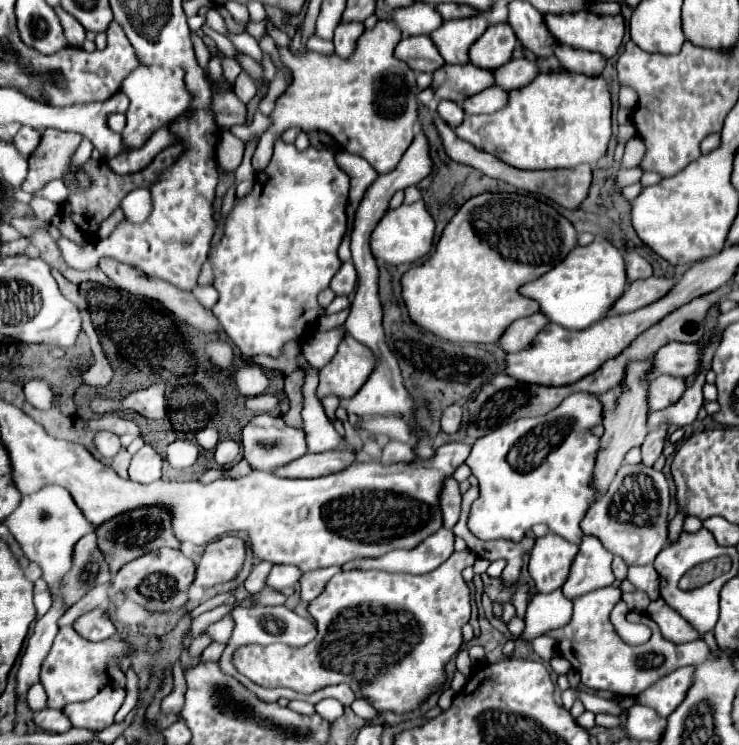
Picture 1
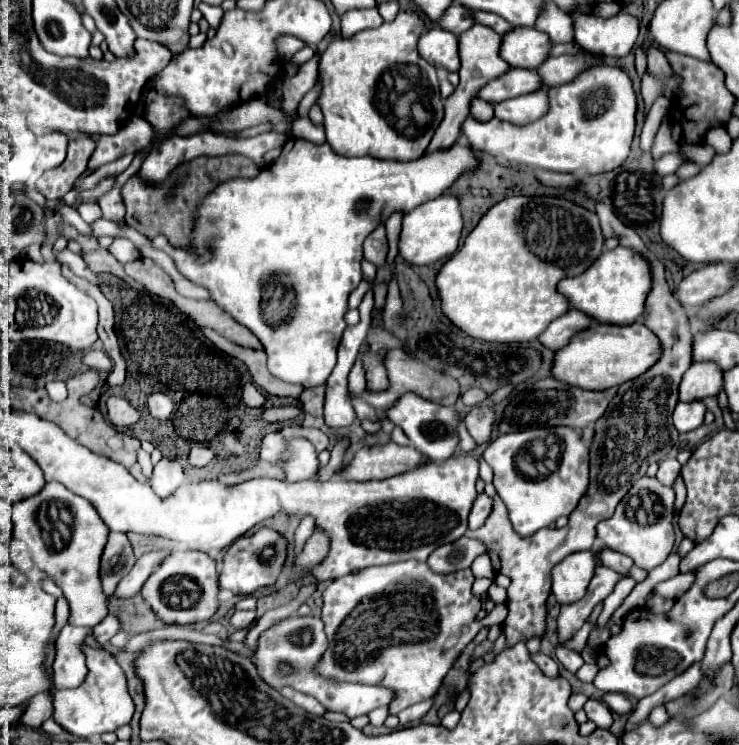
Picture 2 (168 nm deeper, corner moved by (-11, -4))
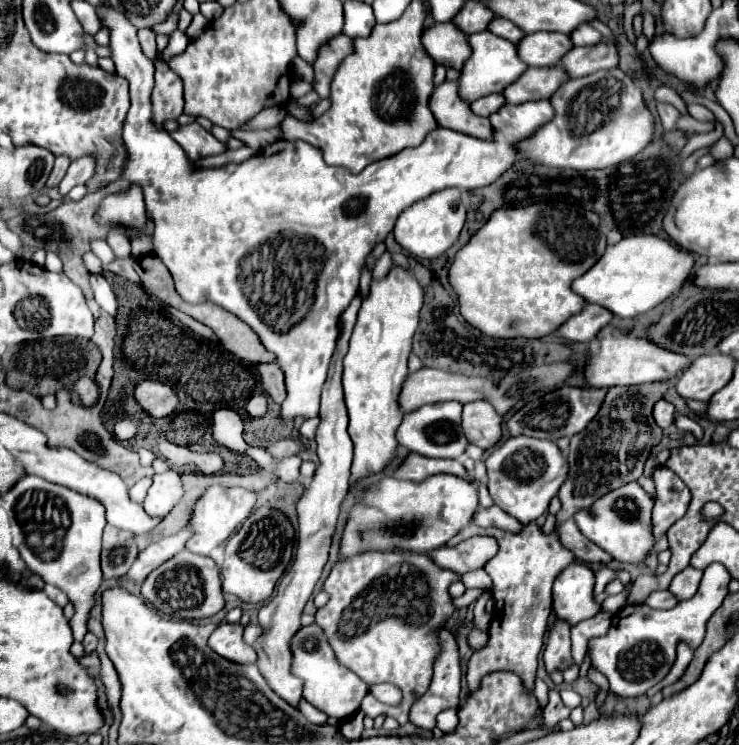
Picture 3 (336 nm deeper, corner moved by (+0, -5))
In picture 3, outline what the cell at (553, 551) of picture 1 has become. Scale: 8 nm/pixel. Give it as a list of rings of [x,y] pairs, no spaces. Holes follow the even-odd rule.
[[[583,563],[567,565],[553,583],[553,609],[571,625],[593,617],[599,605],[593,601],[593,571]]]

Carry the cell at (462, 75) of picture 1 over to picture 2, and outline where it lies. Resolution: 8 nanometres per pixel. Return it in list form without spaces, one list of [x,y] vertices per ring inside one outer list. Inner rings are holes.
[[[510,68],[506,74],[502,74],[500,78],[492,80],[490,84],[486,84],[478,98],[486,100],[486,102],[502,102],[502,100],[510,100],[522,94],[532,94],[536,90],[540,90],[542,84],[538,80],[538,72],[536,70],[524,70],[524,68]]]

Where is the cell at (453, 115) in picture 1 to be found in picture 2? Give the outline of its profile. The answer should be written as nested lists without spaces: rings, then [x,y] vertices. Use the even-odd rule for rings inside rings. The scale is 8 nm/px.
[[[476,98],[476,100],[472,100],[472,108],[470,108],[470,112],[472,112],[472,116],[474,116],[476,120],[486,122],[486,120],[490,120],[490,118],[494,116],[494,106],[488,104],[486,100]]]

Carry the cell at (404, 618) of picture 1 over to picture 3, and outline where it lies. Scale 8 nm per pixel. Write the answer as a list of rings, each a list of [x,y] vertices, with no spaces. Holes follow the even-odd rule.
[[[369,551],[339,561],[331,569],[323,585],[323,591],[329,593],[329,601],[317,609],[315,623],[323,629],[337,661],[367,685],[393,683],[403,691],[399,707],[383,705],[375,697],[365,697],[361,711],[371,719],[389,715],[405,725],[411,705],[429,689],[433,665],[441,651],[439,629],[443,629],[455,611],[449,587],[459,579],[457,573],[437,567],[427,555],[415,553]]]

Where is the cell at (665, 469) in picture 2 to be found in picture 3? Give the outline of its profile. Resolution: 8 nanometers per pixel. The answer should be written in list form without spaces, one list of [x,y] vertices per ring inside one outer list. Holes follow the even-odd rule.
[[[657,465],[653,471],[657,501],[653,507],[653,531],[657,539],[679,519],[685,515],[691,495],[687,485],[665,465]]]

